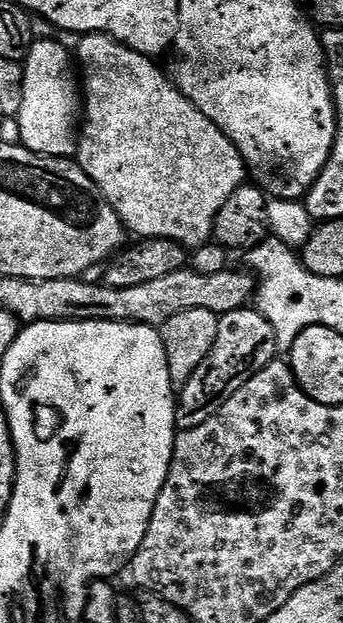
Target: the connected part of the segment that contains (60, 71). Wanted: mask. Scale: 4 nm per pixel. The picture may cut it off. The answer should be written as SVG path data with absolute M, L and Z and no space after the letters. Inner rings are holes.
M52 38L33 41L22 65L24 79L22 108L18 115L19 145L35 154L44 154L47 158L72 158L76 153L78 123L82 118L82 90L78 85L78 74L69 47L67 50Z

